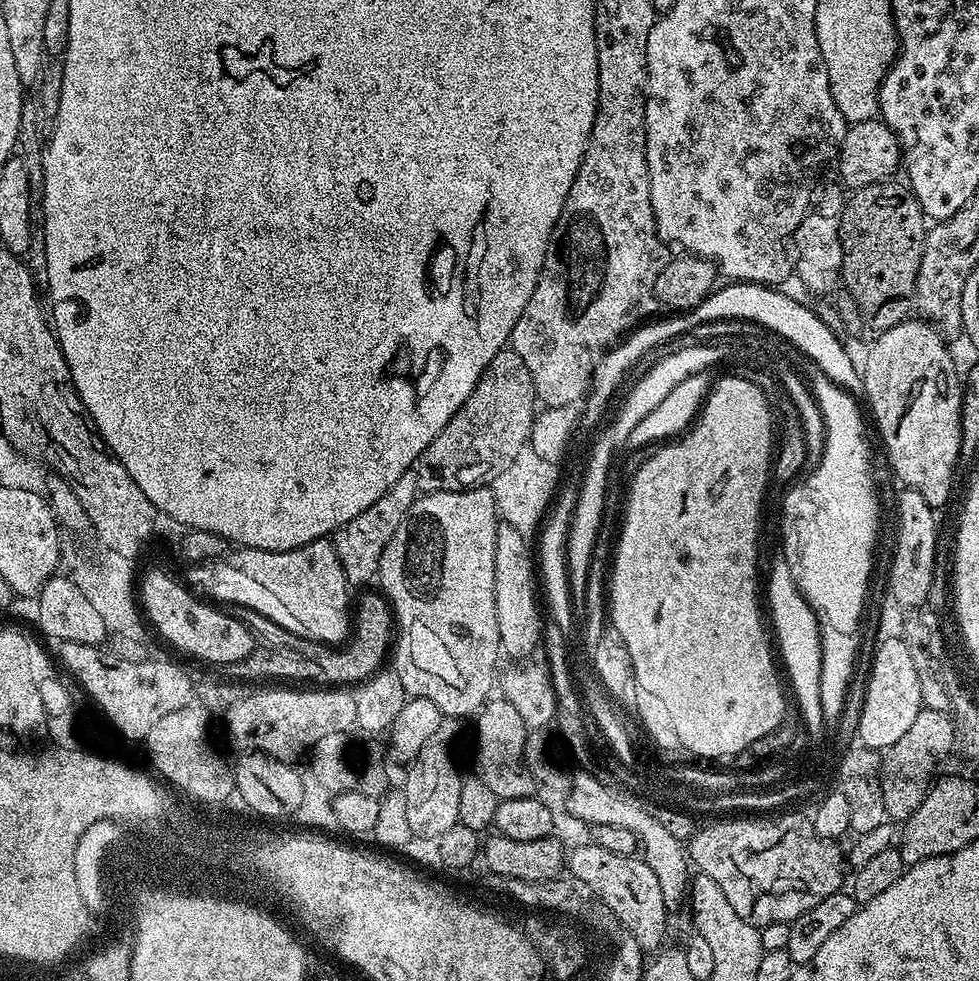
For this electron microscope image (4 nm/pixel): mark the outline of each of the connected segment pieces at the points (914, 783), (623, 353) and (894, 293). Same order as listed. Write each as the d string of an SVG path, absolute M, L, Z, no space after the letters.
M923 707L918 718L914 718L913 724L906 729L906 734L902 734L894 746L883 749L880 757L880 781L889 821L908 820L914 810L922 806L922 798L926 798L937 775L939 756L948 752L947 744L953 744L954 736L955 722L949 713Z
M728 282L725 285L725 288L717 287L709 292L708 297L699 304L698 308L685 311L683 316L672 314L669 315L672 316L669 320L657 319L655 322L648 322L643 326L637 327L631 335L621 340L605 355L605 362L608 363L608 366L626 366L626 362L632 361L632 357L637 358L639 362L643 361L645 359L643 355L644 348L648 348L650 344L655 344L656 340L660 340L661 337L666 337L669 336L669 333L676 332L676 328L681 328L682 320L692 324L694 318L704 320L704 317L751 316L756 317L756 320L764 321L764 324L771 325L772 328L780 329L780 332L783 332L785 336L790 336L792 340L796 341L799 347L811 351L818 368L821 368L841 388L853 394L861 391L862 372L858 367L857 361L856 364L852 361L851 354L846 350L845 342L839 341L822 324L808 304L807 306L799 304L798 301L791 300L788 296L783 296L780 290L772 286L747 282Z
M895 179L879 180L865 188L855 189L852 196L841 207L839 214L840 241L842 242L842 277L843 291L850 293L854 302L858 302L858 310L862 310L862 318L873 333L885 332L909 319L916 299L916 279L918 266L922 266L924 238L926 235L926 217L918 198L907 183L896 184Z

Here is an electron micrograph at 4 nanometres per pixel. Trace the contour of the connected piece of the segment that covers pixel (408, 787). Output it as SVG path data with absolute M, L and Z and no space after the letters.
M441 719L430 742L422 746L418 758L407 769L408 777L404 780L402 791L406 800L407 821L413 837L435 841L442 834L446 834L450 826L460 823L458 801L464 776L452 761L452 739L456 736L456 724L455 719Z

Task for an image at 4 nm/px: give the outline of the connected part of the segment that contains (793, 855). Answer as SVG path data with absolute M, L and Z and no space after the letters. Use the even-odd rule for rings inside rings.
M818 837L817 840L784 840L782 844L778 844L776 848L768 844L768 850L748 850L744 852L744 856L738 860L740 862L740 868L744 868L746 874L754 876L754 878L760 878L760 882L766 882L766 886L770 888L772 884L772 890L778 888L778 892L772 892L776 898L774 898L774 908L768 908L768 900L772 904L772 898L766 896L766 904L760 904L758 908L758 914L760 923L763 925L771 924L771 918L783 917L787 922L791 922L796 919L797 916L801 916L806 910L810 910L814 906L818 906L818 902L822 902L822 898L830 898L830 894L841 891L846 884L846 876L844 880L844 868L846 869L846 856L842 851L840 852L841 845L834 840L823 840ZM756 856L758 858L770 858L772 860L772 866L768 868L768 874L766 880L764 874L760 876L760 870L764 868L756 868Z

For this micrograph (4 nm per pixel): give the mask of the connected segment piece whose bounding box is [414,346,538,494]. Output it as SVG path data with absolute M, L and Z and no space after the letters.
M505 346L501 352L494 354L490 366L486 366L482 378L478 378L470 398L462 402L454 418L450 418L450 422L446 422L446 426L442 426L442 430L433 435L430 446L422 450L422 454L416 459L414 467L421 493L462 492L472 480L480 480L481 477L499 472L509 461L515 459L516 450L521 440L524 440L525 432L528 432L529 417L535 416L537 412L538 401L530 370L526 370L526 362L518 358L512 347Z

